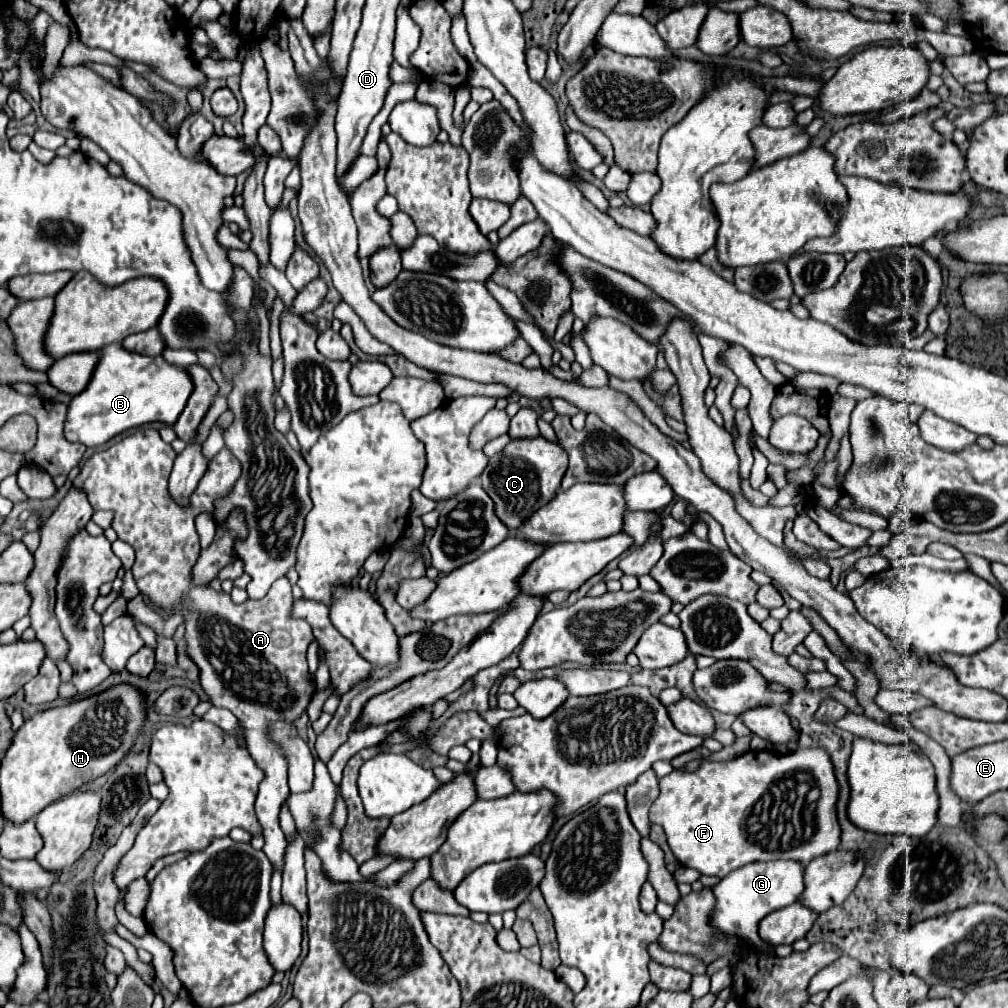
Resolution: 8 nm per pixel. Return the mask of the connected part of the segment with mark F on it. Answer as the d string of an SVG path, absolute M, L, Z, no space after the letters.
M799 748L789 754L749 751L729 762L701 762L693 772L673 770L659 780L661 794L653 802L649 818L663 826L667 842L681 866L695 868L701 874L725 878L729 872L757 860L809 860L837 850L841 842L841 826L833 814L839 784L833 778L833 764L821 748Z

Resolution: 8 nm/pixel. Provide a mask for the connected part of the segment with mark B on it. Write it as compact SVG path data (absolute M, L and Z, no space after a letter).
M109 344L101 350L101 360L89 386L73 396L65 422L65 438L97 448L123 430L163 422L173 426L193 392L191 376L185 368L169 364L163 356L141 356L125 350L121 344Z

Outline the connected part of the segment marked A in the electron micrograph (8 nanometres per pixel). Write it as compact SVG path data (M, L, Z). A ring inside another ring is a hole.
M143 428L121 442L109 446L107 450L95 452L83 466L79 476L73 480L73 488L83 490L89 498L89 504L93 510L111 510L113 522L111 528L117 532L117 536L131 544L135 550L135 564L131 568L133 578L137 582L137 588L163 610L169 614L183 614L185 616L185 626L187 626L187 652L193 658L193 662L201 668L201 686L209 698L209 702L217 708L227 708L231 710L239 724L243 726L243 734L247 740L247 750L251 758L261 766L265 778L259 784L259 794L255 802L255 814L261 822L263 836L265 836L265 846L263 852L271 860L271 864L279 870L283 870L283 852L285 852L285 834L279 826L279 808L283 800L289 796L289 786L287 786L287 760L285 756L277 750L277 746L269 740L267 736L267 726L277 720L285 722L295 722L309 706L311 694L313 694L313 680L307 670L307 646L313 642L313 632L311 626L305 620L291 618L291 608L293 608L293 596L291 596L291 584L287 578L279 578L273 582L271 590L267 592L265 598L261 600L245 600L243 604L235 604L229 594L217 592L211 586L193 586L191 582L191 568L193 562L199 556L199 536L195 532L195 516L201 512L213 512L215 498L225 496L237 478L241 476L241 464L233 454L229 454L227 448L223 448L211 462L207 472L203 474L197 490L191 496L191 506L183 508L177 506L177 502L169 496L167 490L167 480L171 474L173 463L177 454L175 450L165 444L159 436L157 430L153 428Z

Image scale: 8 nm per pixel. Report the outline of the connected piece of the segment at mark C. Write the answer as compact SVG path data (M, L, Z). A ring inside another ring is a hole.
M543 436L531 438L531 440L511 440L497 458L489 460L487 468L481 474L481 486L495 502L497 518L509 530L517 530L517 526L521 526L521 522L525 522L525 518L529 518L529 514L537 512L541 506L545 506L553 500L553 496L557 494L557 490L561 486L561 478L563 478L565 470L567 470L567 454L557 442L549 442Z

